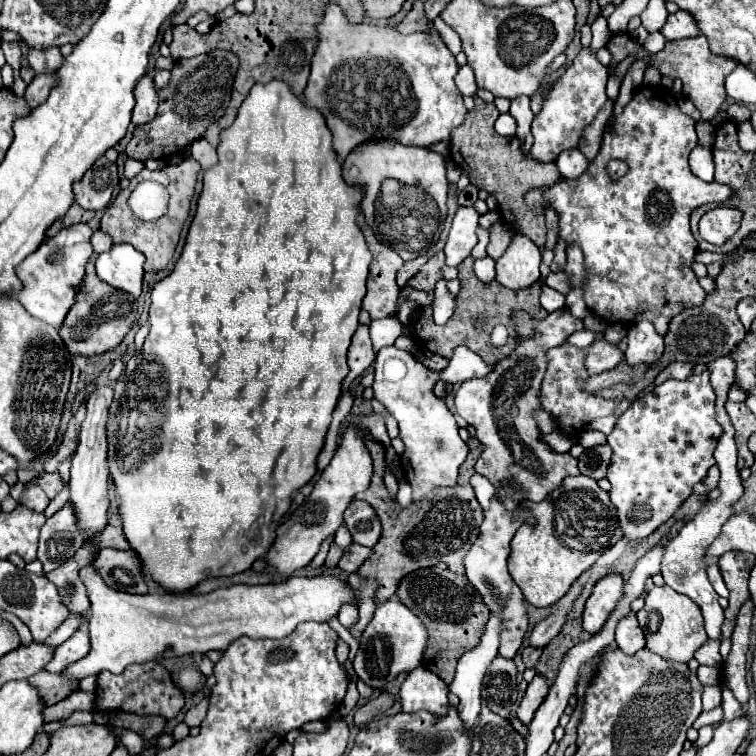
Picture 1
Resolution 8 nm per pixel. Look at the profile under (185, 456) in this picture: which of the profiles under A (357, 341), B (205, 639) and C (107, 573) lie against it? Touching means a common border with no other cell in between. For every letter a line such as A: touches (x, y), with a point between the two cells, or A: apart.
A: touches (347, 356)
B: touches (177, 592)
C: touches (138, 562)

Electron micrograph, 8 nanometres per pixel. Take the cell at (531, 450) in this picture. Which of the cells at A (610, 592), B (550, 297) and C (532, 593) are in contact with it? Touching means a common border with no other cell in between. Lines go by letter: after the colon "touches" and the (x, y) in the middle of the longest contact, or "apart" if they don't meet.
A: apart
B: touches (556, 309)
C: touches (553, 490)

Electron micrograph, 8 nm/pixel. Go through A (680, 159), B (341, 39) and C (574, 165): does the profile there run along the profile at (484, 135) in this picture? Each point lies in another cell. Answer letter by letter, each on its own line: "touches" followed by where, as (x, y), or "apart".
A: touches (535, 188)
B: touches (458, 125)
C: touches (558, 169)

